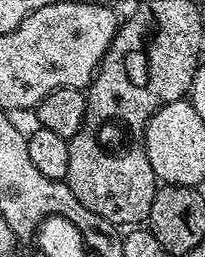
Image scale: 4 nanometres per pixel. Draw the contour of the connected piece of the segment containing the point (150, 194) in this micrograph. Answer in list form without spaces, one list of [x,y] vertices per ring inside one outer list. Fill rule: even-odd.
[[[86,128],[68,139],[68,172],[64,181],[72,196],[76,196],[76,200],[80,200],[88,212],[104,216],[104,220],[119,228],[134,228],[149,219],[152,200],[160,185],[141,145],[123,154],[109,154],[98,143],[97,136],[89,134]]]

